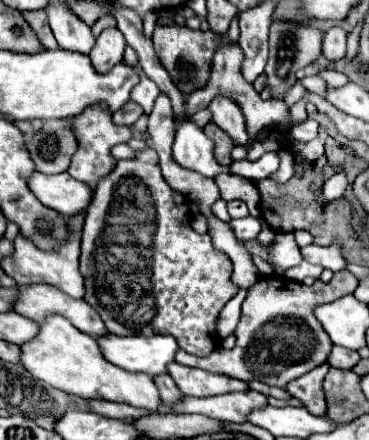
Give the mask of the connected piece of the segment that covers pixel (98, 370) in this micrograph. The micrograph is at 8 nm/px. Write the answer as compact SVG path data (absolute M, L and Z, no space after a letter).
M48 315L44 317L44 321L38 323L38 327L38 335L20 345L20 363L32 377L46 381L54 389L78 395L82 399L106 399L116 403L138 405L148 411L158 409L158 405L162 403L150 375L130 373L118 369L116 365L110 365L98 353L98 343L94 341L94 337L78 331L74 325L70 325L70 321L62 319L60 315Z

